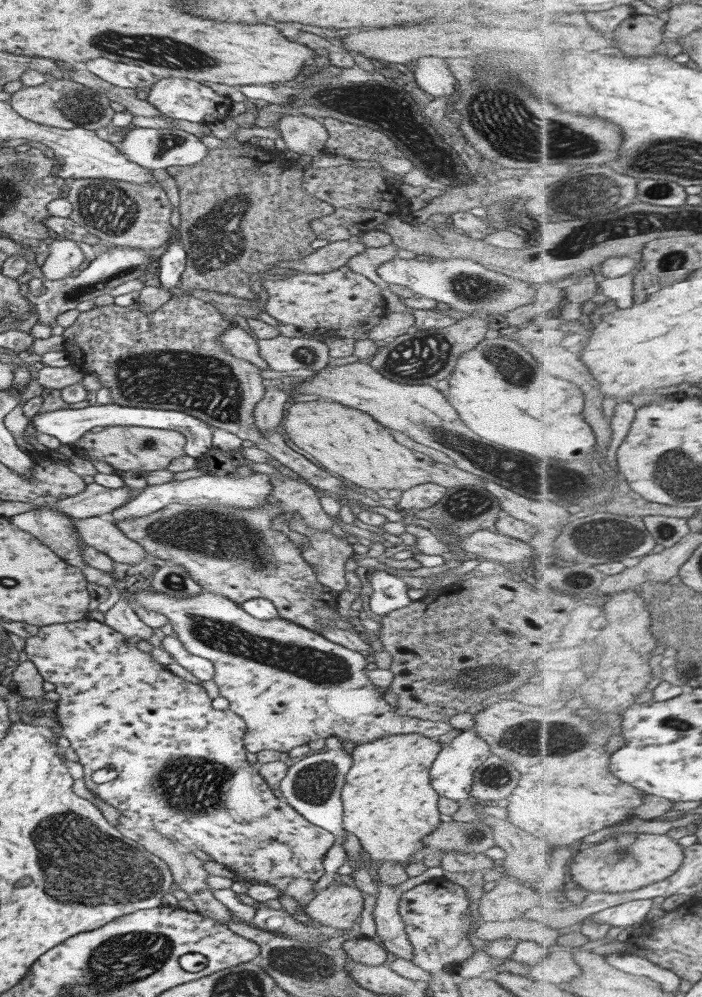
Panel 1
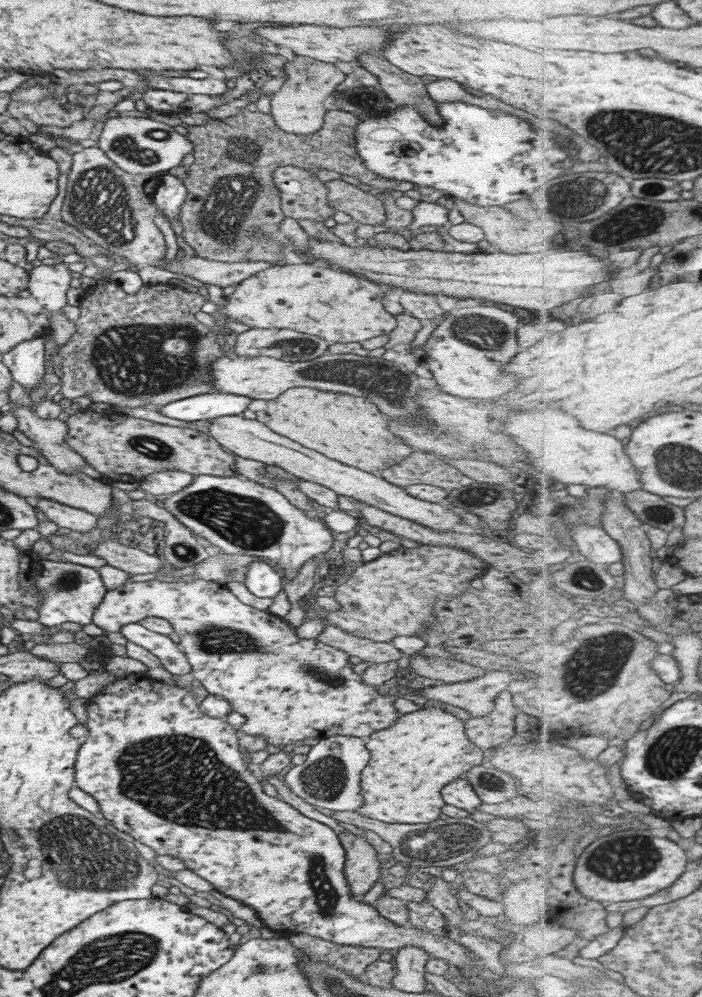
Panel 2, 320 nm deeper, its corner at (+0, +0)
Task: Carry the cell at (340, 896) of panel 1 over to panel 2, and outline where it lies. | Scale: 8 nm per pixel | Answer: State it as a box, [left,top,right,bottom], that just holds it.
[337,831,383,899]

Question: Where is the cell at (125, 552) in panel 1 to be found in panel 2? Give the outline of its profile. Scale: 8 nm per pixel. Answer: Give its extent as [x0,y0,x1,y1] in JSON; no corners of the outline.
[34,498,96,532]

